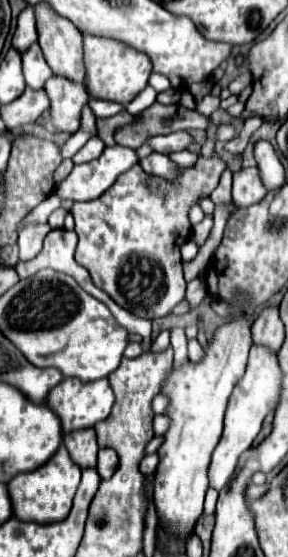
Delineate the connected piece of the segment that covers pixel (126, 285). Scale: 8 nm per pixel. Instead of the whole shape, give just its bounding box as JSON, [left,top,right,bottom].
[70,152,228,320]

